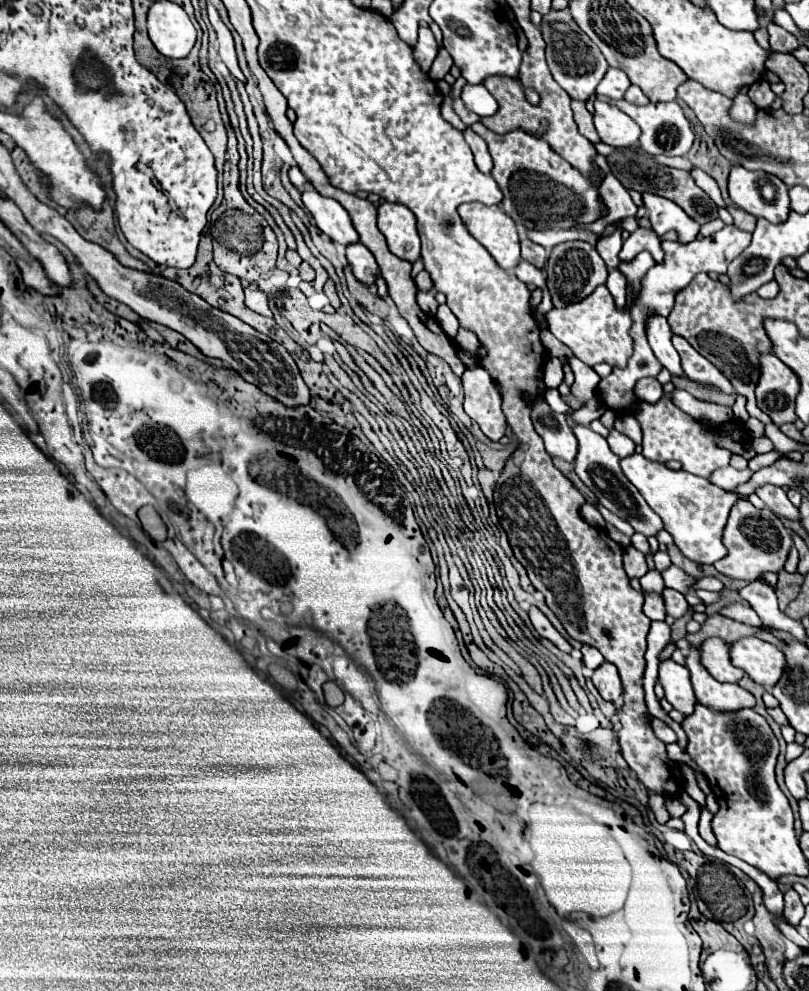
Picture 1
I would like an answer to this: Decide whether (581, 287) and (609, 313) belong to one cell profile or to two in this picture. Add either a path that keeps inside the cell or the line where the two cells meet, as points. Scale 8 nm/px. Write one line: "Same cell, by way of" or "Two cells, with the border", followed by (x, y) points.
Two cells, with the border (554, 308), (566, 307), (567, 304), (577, 303), (578, 301), (581, 301), (582, 299), (588, 297), (590, 293), (593, 293), (596, 287), (606, 284)

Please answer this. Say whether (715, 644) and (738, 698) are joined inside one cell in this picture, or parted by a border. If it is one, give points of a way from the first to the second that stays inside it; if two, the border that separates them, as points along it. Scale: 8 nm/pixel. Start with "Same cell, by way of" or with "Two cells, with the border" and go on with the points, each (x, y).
Two cells, with the border (701, 646), (702, 663), (708, 668), (708, 671), (710, 671), (710, 673), (721, 682), (738, 683)

